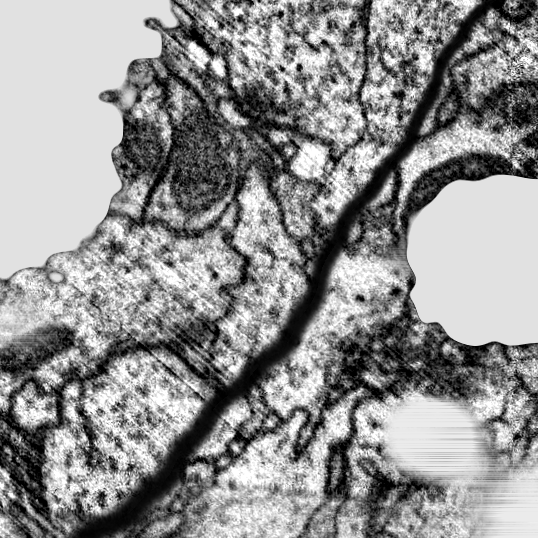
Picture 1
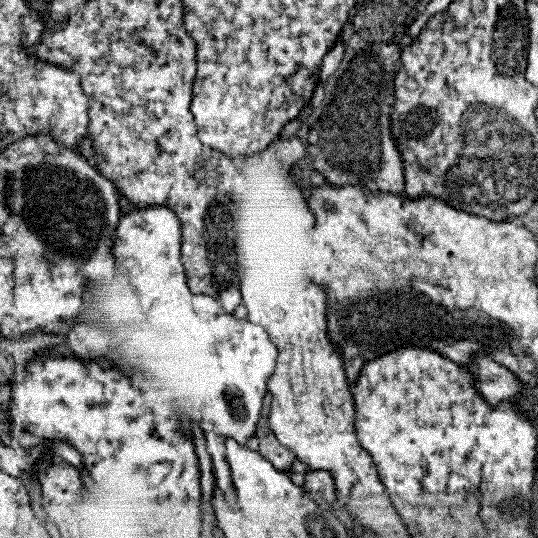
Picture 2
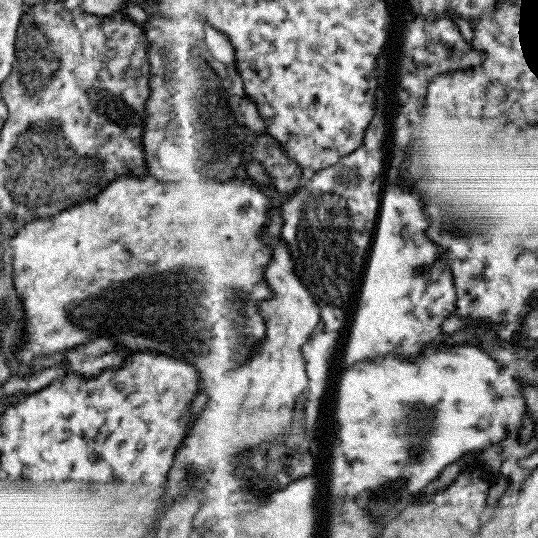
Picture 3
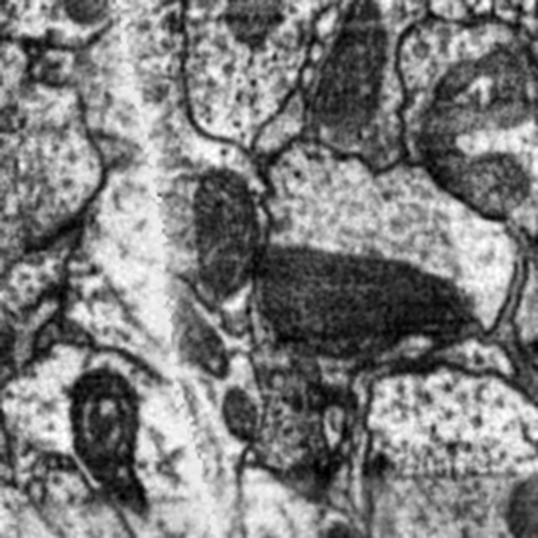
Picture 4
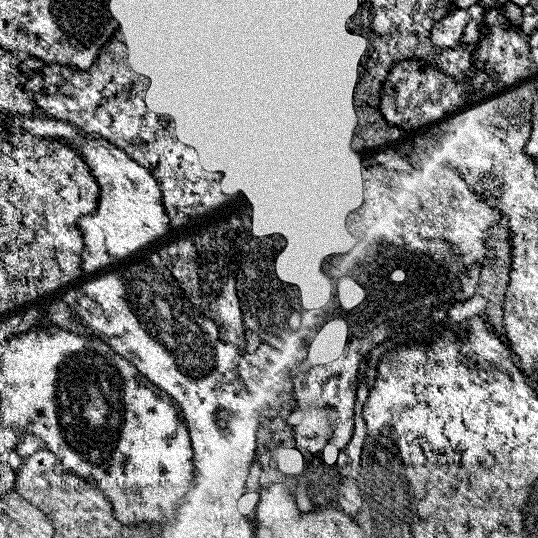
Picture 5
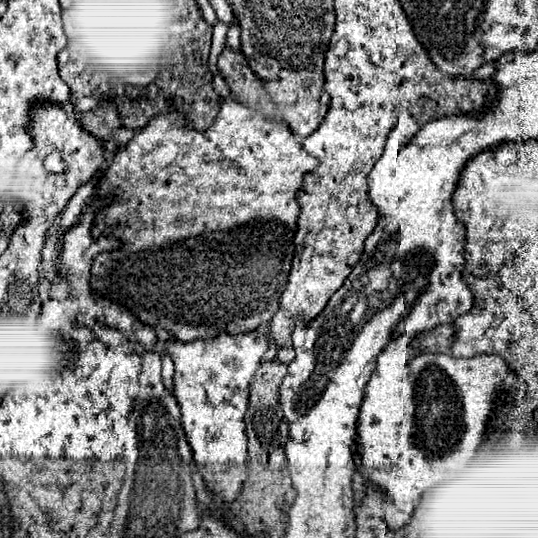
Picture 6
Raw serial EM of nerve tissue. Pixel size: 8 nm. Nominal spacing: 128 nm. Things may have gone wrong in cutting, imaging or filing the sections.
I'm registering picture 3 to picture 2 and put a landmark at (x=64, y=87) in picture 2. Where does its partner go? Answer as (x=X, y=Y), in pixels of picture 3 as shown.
(x=445, y=90)

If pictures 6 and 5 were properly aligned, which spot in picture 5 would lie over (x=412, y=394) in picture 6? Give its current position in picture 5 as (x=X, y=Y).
(x=112, y=375)

